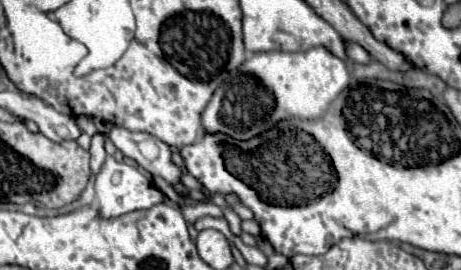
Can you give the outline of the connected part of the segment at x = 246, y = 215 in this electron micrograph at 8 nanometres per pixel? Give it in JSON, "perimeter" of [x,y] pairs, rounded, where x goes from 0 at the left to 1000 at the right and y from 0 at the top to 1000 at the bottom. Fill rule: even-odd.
{"perimeter":[[[486,722],[486,733],[501,759],[501,767],[514,789],[514,796],[523,804],[525,815],[551,811],[549,785],[531,763],[523,759],[523,752],[518,752],[518,741],[514,737],[514,730],[510,730],[510,722]]]}

